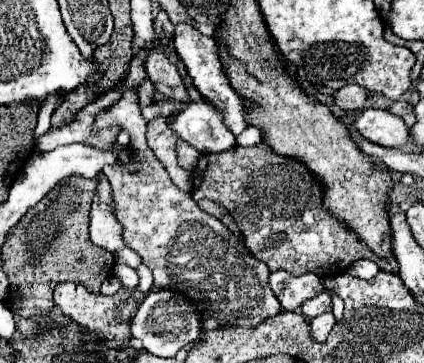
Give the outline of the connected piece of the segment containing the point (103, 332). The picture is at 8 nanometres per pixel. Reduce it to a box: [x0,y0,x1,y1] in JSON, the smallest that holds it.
[53,283,133,347]

